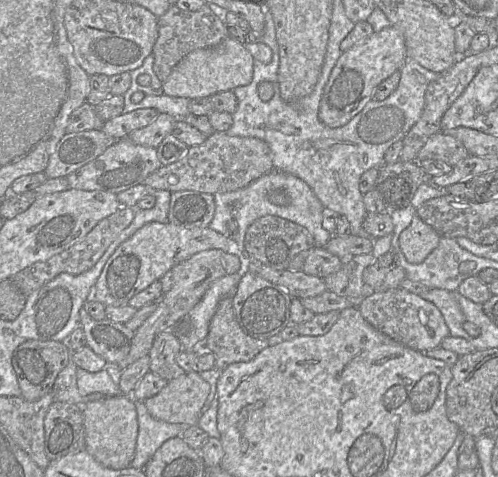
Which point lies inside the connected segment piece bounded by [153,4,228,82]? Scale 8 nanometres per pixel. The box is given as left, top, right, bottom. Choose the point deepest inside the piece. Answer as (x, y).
(180, 32)

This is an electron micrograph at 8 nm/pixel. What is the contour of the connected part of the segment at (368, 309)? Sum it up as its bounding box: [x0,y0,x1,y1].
[358,287,450,352]

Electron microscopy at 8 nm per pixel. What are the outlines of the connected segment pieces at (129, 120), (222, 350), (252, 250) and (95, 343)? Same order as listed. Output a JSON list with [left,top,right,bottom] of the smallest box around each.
[[101,108,159,140],[207,297,268,371],[243,215,315,270],[79,306,134,365]]

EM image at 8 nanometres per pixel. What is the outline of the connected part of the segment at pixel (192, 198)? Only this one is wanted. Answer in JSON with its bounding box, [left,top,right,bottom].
[168,190,215,228]

